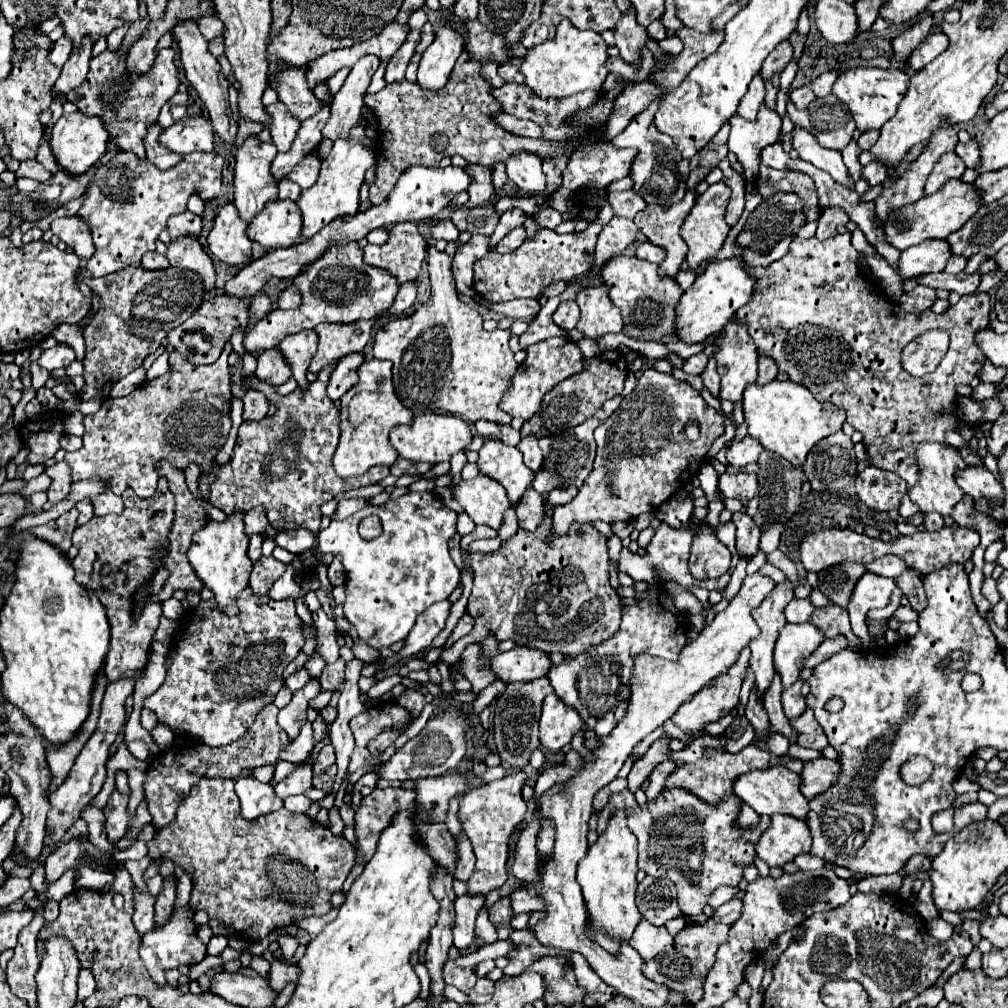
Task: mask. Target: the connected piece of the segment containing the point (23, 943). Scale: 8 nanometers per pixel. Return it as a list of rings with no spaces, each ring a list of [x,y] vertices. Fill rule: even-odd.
[[[43,909],[35,911],[33,921],[21,931],[15,955],[11,957],[7,965],[7,983],[11,985],[11,991],[29,1003],[29,1007],[37,1007],[37,995],[35,995],[35,971],[39,967],[35,941],[39,931],[43,929]]]

